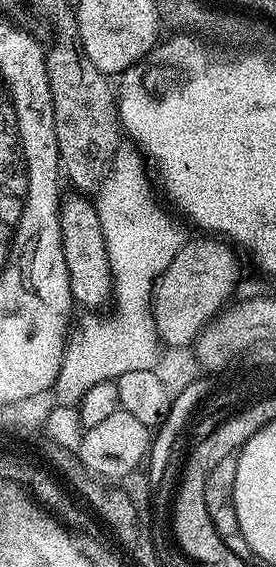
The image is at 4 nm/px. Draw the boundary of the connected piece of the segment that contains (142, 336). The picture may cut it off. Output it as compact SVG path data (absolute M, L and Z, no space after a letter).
M118 149L108 165L108 169L96 187L95 205L99 212L99 224L103 228L103 240L107 248L107 260L110 264L110 276L113 281L111 302L117 305L117 315L108 318L103 312L93 312L90 318L81 322L81 327L70 333L63 352L63 364L59 368L59 376L51 391L56 405L61 408L80 407L83 396L95 384L112 382L123 372L139 372L152 370L163 351L163 343L157 336L157 325L153 319L153 289L160 276L175 260L179 248L184 246L187 235L181 231L181 226L157 203L153 195L153 186L149 183L149 174L145 171L146 159L133 150Z

